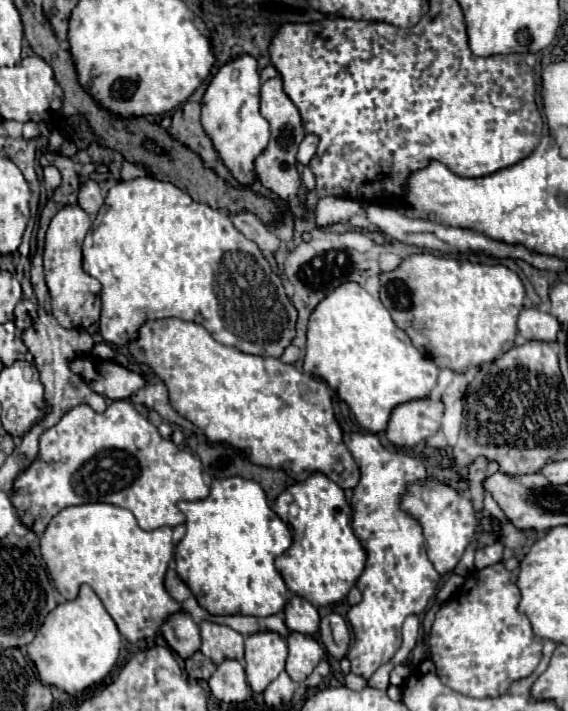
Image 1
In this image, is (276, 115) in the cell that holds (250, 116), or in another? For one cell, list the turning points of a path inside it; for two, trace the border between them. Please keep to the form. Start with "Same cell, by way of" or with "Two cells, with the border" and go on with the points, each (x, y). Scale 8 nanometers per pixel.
Two cells, with the border (257, 178), (255, 169), (256, 158), (266, 150), (271, 136), (270, 123), (260, 112), (261, 83)

